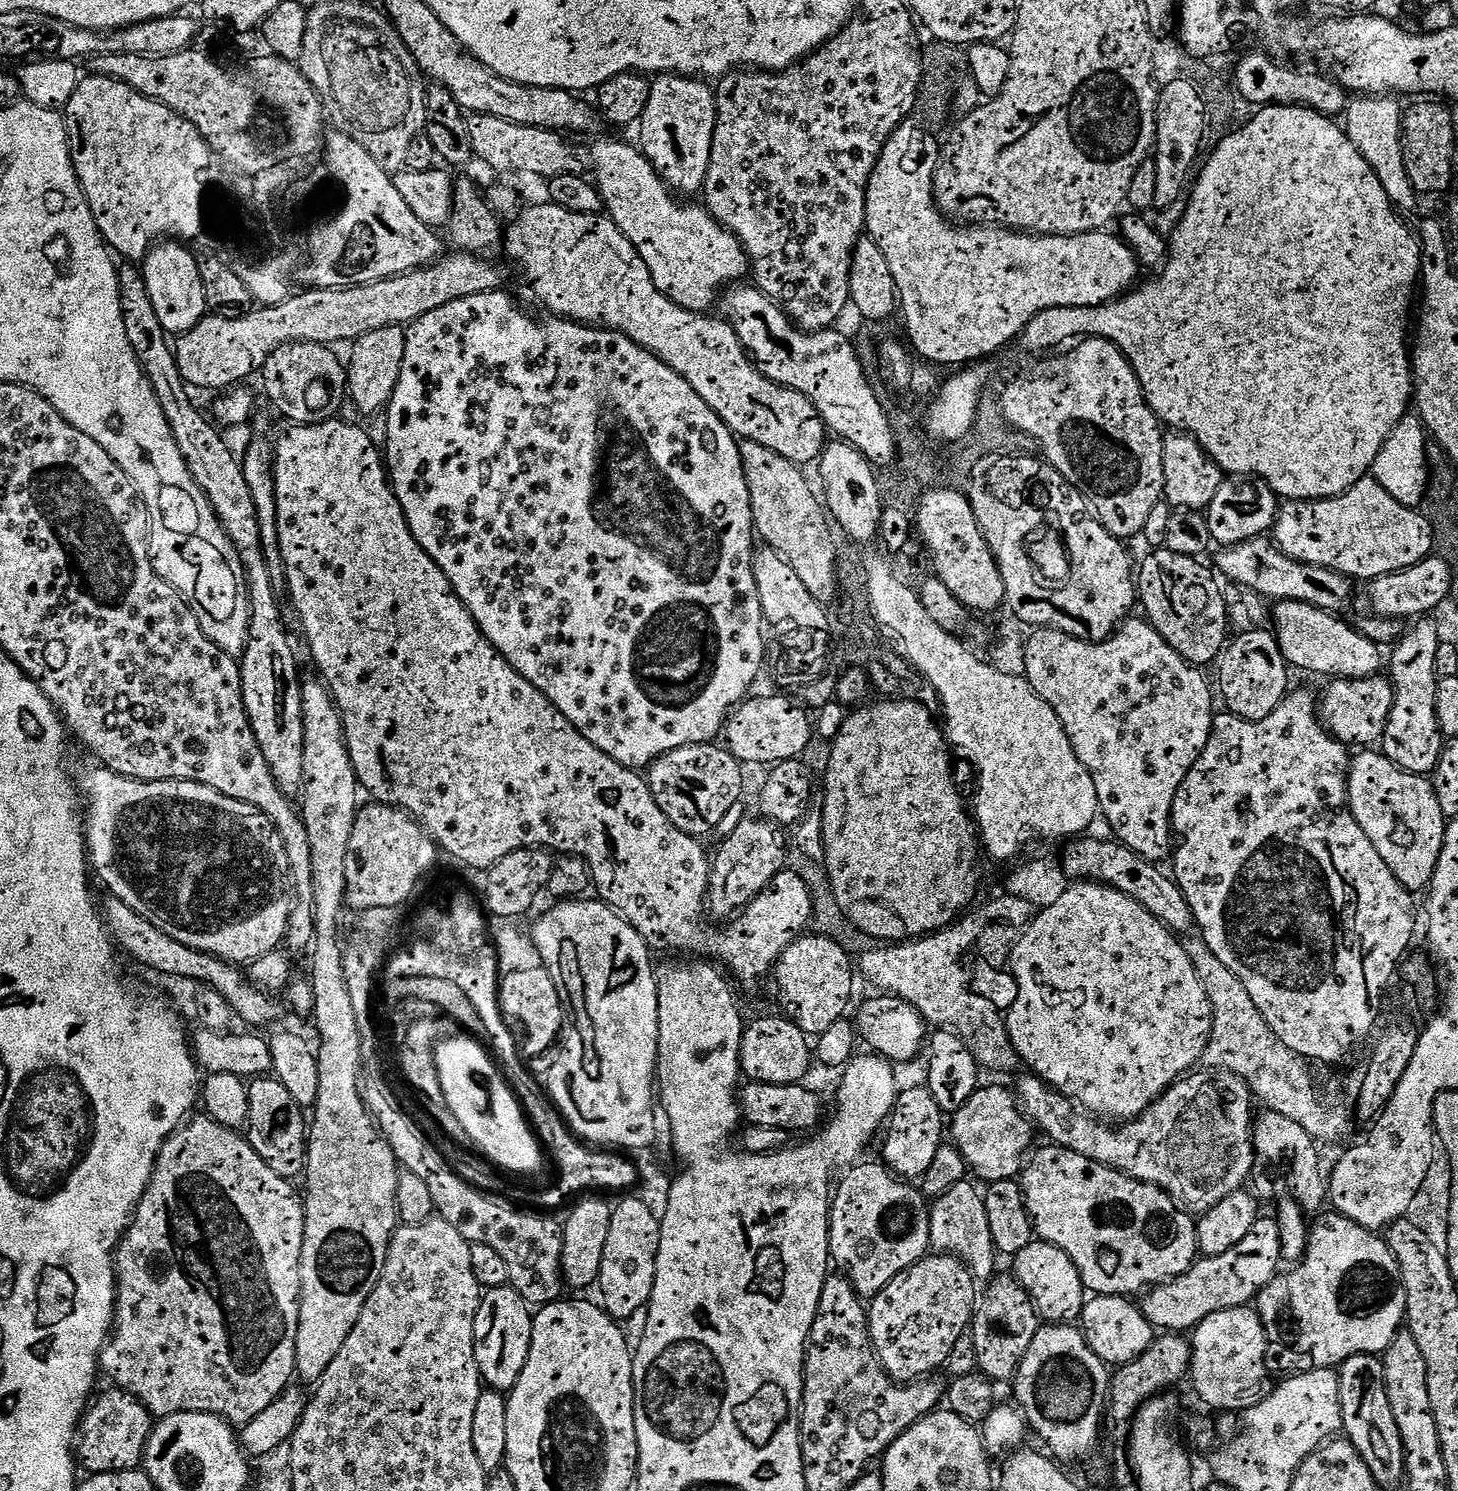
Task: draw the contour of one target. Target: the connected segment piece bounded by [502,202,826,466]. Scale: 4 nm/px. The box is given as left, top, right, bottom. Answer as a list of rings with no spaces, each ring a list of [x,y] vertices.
[[[543,202],[544,204],[536,204],[533,208],[528,208],[524,213],[521,211],[515,217],[516,221],[512,225],[507,225],[506,231],[502,236],[502,252],[509,256],[522,271],[528,275],[530,283],[536,287],[536,292],[540,295],[540,300],[549,308],[551,315],[556,318],[563,318],[566,320],[575,320],[578,324],[587,324],[589,326],[603,326],[611,328],[614,332],[620,332],[626,338],[630,338],[638,346],[642,346],[648,352],[660,357],[662,362],[666,362],[666,366],[670,366],[678,374],[682,374],[682,378],[686,378],[686,382],[690,382],[690,386],[694,386],[694,390],[698,390],[698,394],[702,398],[702,402],[706,402],[706,406],[710,406],[710,410],[714,410],[714,414],[718,414],[718,418],[724,420],[724,425],[730,429],[741,441],[753,440],[756,443],[761,443],[762,446],[769,447],[770,450],[776,451],[782,457],[789,459],[790,462],[806,466],[806,464],[819,461],[820,453],[826,447],[826,427],[823,419],[820,417],[818,410],[811,404],[810,398],[803,396],[803,394],[794,391],[794,389],[784,388],[780,384],[774,383],[772,380],[767,380],[763,374],[756,369],[755,364],[748,359],[748,354],[745,352],[742,342],[738,338],[738,334],[729,325],[727,319],[719,318],[715,320],[712,314],[705,314],[703,312],[691,312],[682,306],[678,306],[666,294],[662,294],[662,290],[658,290],[658,286],[654,282],[654,278],[650,274],[650,270],[646,266],[646,262],[642,262],[642,258],[638,254],[636,247],[625,238],[622,230],[614,223],[612,217],[607,214],[595,216],[594,214],[574,214],[570,210],[566,210],[562,206],[553,204],[551,202]]]

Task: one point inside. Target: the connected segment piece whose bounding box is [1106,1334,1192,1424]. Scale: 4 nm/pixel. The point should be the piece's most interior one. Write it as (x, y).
(1168, 1359)

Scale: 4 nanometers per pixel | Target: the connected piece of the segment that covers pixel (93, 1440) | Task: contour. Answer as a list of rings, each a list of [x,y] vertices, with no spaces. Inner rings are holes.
[[[123,1390],[111,1391],[105,1396],[97,1395],[89,1403],[78,1429],[74,1448],[83,1471],[85,1468],[84,1472],[88,1474],[139,1469],[144,1448],[152,1436],[154,1417],[148,1407]]]

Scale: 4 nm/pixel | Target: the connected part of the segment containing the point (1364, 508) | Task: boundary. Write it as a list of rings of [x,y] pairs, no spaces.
[[[1365,478],[1350,490],[1329,500],[1290,500],[1279,505],[1274,525],[1274,543],[1280,551],[1298,562],[1341,572],[1353,581],[1371,582],[1378,576],[1401,572],[1433,555],[1432,527],[1426,517],[1415,508],[1398,503],[1375,478]]]

